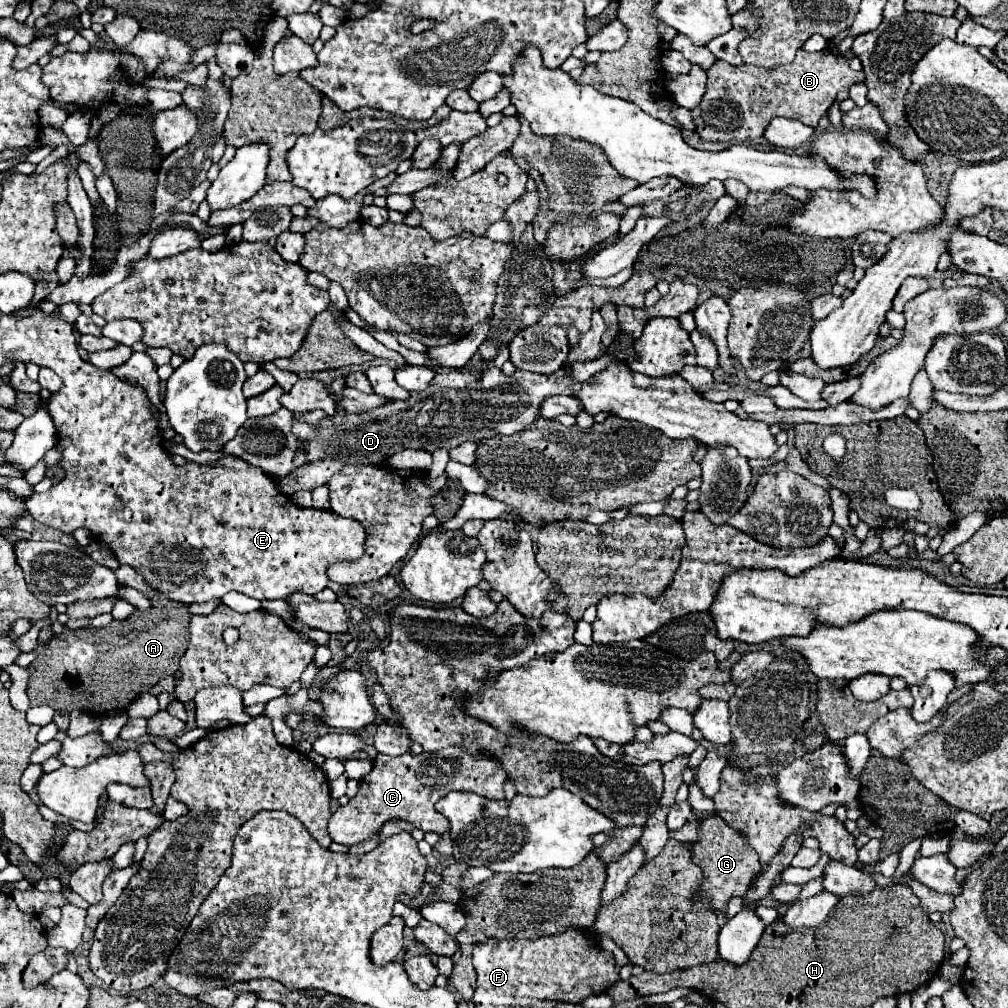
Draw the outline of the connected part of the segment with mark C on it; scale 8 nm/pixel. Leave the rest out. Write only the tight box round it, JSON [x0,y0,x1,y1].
[328,746,506,846]

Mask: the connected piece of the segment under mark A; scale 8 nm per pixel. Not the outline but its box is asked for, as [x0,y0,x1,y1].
[26,594,188,716]

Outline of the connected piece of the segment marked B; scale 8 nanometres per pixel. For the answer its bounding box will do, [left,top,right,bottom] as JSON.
[692,48,864,144]

